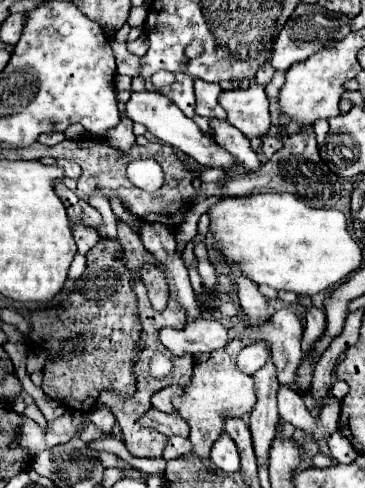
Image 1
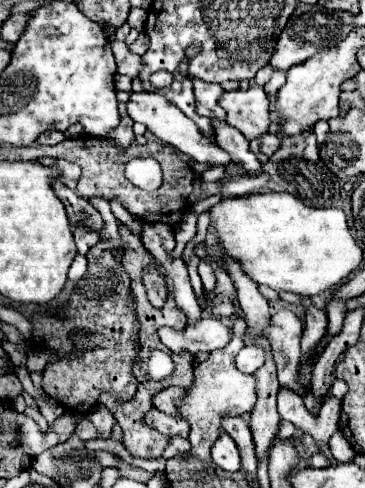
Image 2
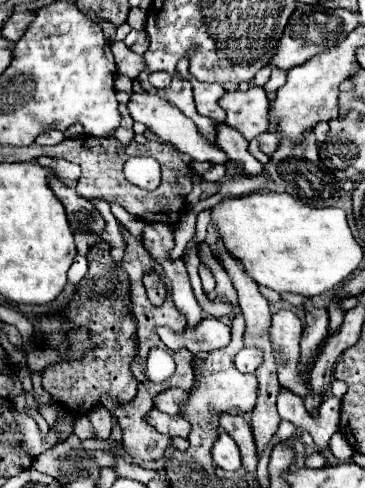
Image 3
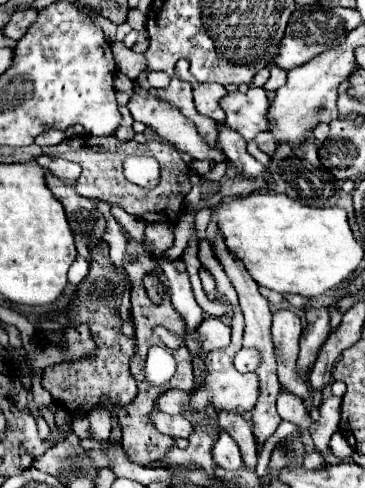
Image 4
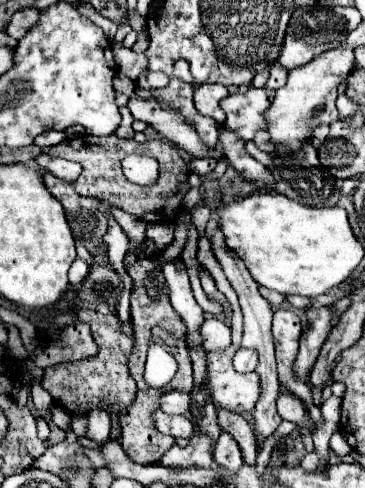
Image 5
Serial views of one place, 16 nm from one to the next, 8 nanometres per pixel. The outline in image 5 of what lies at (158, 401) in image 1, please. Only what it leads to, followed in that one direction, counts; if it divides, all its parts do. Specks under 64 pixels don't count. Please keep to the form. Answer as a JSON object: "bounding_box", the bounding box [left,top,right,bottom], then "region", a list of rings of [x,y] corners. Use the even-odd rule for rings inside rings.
{"bounding_box":[160,390,190,414],"region":[[[170,390],[160,398],[160,410],[166,414],[186,414],[190,404],[190,394],[180,390]]]}

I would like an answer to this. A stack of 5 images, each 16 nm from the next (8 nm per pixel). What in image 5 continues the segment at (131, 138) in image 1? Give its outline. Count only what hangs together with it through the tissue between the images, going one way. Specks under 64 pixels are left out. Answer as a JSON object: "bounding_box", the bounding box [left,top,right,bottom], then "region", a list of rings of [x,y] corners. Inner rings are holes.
{"bounding_box":[116,106,134,140],"region":[[[126,106],[120,108],[120,114],[122,114],[122,122],[120,122],[118,130],[116,130],[116,136],[122,138],[122,140],[132,138],[132,136],[134,136],[134,130],[132,130],[132,122],[134,122],[134,118],[132,118],[132,114],[128,112]]]}

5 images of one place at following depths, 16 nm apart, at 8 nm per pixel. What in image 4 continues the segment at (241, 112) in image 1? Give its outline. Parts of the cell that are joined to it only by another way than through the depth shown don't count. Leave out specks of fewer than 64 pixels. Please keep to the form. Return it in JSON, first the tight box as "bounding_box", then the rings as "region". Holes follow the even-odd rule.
{"bounding_box":[220,86,270,141],"region":[[[250,86],[246,92],[228,92],[220,100],[226,112],[226,126],[240,132],[246,141],[251,141],[258,132],[268,130],[266,112],[270,108],[264,88]]]}

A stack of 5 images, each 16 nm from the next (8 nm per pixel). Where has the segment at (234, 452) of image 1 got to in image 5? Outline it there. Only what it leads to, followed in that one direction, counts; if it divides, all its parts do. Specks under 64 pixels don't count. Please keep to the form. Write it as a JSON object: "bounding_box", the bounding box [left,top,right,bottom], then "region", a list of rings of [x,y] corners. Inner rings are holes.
{"bounding_box":[214,432,242,472],"region":[[[222,432],[218,442],[214,444],[214,462],[226,470],[236,472],[242,466],[242,454],[240,448],[236,444],[236,440],[232,440],[232,436],[228,436],[228,432]]]}

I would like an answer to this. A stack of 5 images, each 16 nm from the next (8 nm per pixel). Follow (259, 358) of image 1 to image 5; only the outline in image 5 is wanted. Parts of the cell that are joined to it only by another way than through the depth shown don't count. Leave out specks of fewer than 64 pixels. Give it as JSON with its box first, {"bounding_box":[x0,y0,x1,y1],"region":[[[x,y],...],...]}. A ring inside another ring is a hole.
{"bounding_box":[234,348,258,372],"region":[[[240,348],[234,356],[234,368],[238,372],[254,372],[258,366],[258,352],[252,348]]]}

